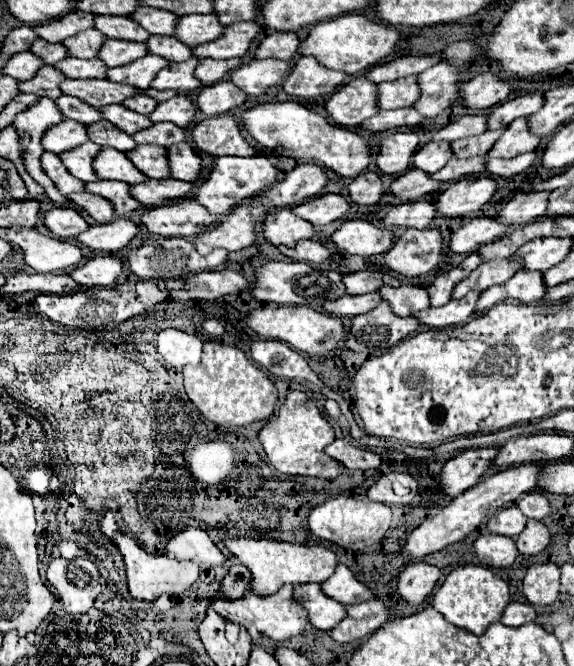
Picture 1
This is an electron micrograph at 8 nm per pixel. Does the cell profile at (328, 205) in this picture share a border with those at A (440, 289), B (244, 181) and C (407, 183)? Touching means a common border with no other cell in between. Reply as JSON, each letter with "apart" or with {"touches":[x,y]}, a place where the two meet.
{"A":"apart","B":"apart","C":"apart"}

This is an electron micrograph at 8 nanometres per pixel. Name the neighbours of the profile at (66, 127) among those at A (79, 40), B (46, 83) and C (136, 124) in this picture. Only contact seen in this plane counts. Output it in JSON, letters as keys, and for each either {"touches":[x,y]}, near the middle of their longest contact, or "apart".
{"A":"apart","B":"apart","C":"apart"}

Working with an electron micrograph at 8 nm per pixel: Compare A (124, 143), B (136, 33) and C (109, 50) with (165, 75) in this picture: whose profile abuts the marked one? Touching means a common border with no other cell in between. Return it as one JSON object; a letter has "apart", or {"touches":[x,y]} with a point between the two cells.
{"A":"apart","B":"apart","C":"apart"}

